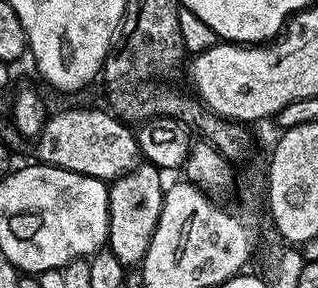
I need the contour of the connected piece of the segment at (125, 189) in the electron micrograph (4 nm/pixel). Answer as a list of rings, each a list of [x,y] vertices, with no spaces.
[[[149,164],[139,165],[133,174],[126,174],[110,186],[110,252],[120,260],[122,266],[128,270],[139,267],[146,258],[156,236],[156,228],[160,224],[160,216],[164,212],[164,200],[166,199],[167,187],[162,186],[163,175],[158,167]]]

